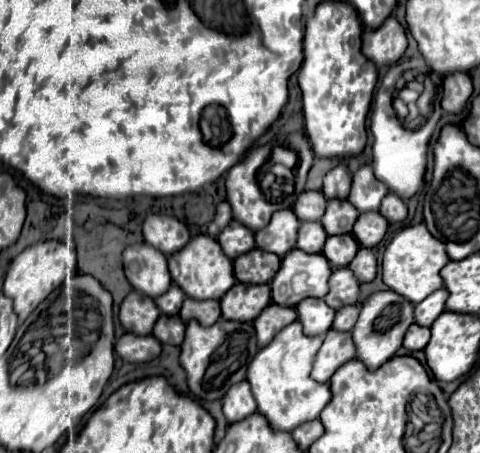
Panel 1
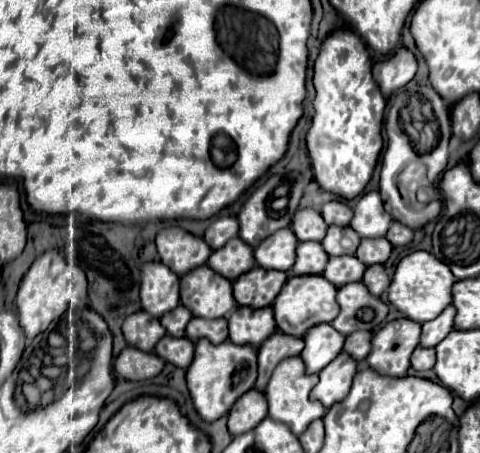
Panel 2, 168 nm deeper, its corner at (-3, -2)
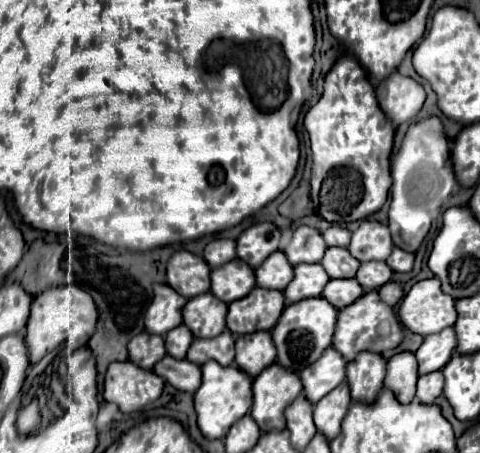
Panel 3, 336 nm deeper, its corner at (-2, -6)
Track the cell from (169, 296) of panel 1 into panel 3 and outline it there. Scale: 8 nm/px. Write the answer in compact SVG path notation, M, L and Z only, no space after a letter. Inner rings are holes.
M181 323L179 327L173 327L169 333L165 333L165 347L167 353L175 359L183 359L187 353L187 347L191 345L193 333Z

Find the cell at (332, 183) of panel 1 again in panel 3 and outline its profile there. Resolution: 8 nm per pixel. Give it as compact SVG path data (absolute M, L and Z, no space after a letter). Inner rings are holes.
M333 225L329 227L327 231L323 231L323 239L329 247L333 245L339 245L339 247L349 247L349 241L351 241L351 231L345 229L345 227L339 227L339 225Z

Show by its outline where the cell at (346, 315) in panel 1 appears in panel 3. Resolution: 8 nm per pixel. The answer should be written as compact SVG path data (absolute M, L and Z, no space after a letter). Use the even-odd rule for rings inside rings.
M361 351L347 363L347 383L355 401L371 401L383 387L385 359L379 353Z

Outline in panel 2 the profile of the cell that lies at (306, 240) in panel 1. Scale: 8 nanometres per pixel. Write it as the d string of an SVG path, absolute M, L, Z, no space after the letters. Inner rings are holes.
M300 243L296 249L296 263L292 267L292 275L322 275L326 261L328 255L320 243Z

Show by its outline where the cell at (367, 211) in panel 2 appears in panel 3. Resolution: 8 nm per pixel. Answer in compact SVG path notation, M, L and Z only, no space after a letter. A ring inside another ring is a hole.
M363 219L357 231L353 231L349 251L359 261L371 261L371 259L385 261L387 255L391 253L391 247L393 247L393 241L389 235L389 227L379 221Z

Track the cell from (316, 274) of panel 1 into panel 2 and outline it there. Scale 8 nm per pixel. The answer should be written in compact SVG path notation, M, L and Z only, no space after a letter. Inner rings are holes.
M322 275L290 277L272 305L276 327L286 335L304 337L308 333L308 329L312 329L320 323L332 323L332 319L336 319L336 315L338 315L336 291L338 289L332 283L328 283Z

